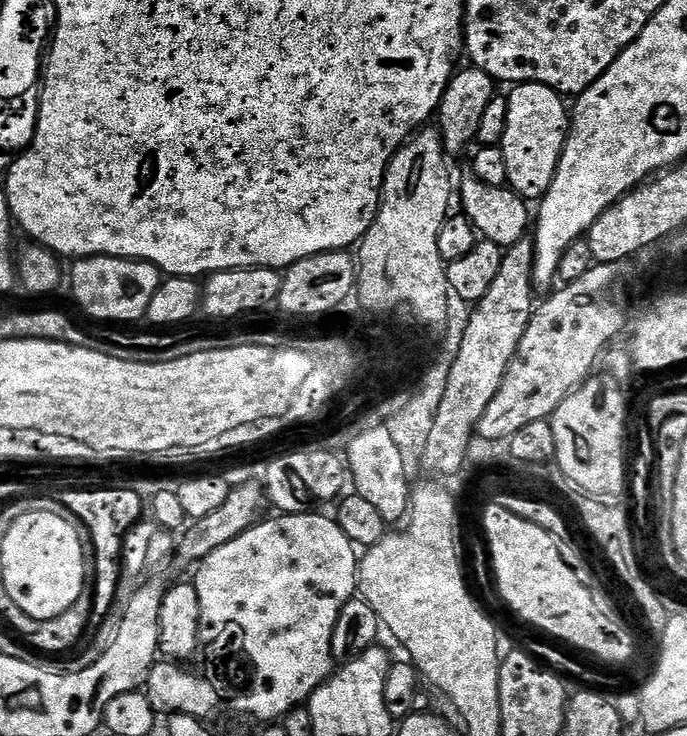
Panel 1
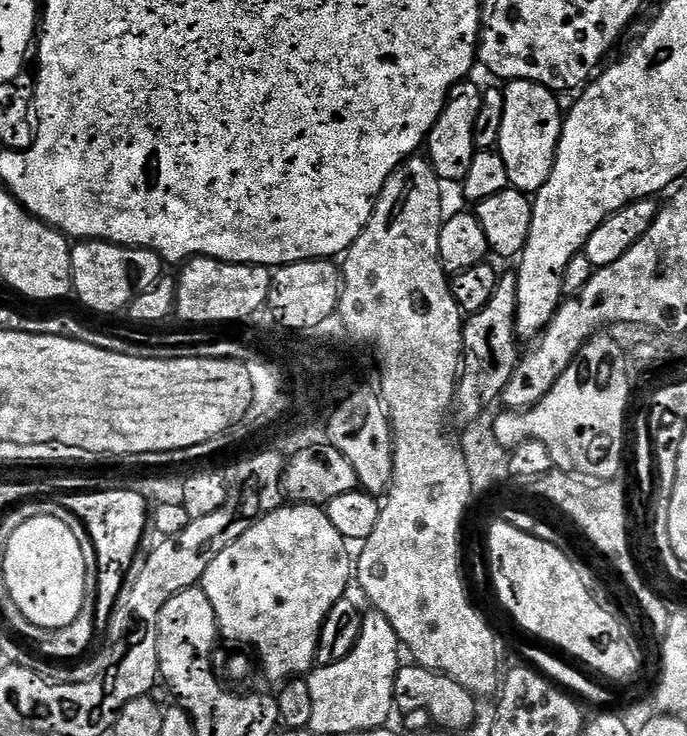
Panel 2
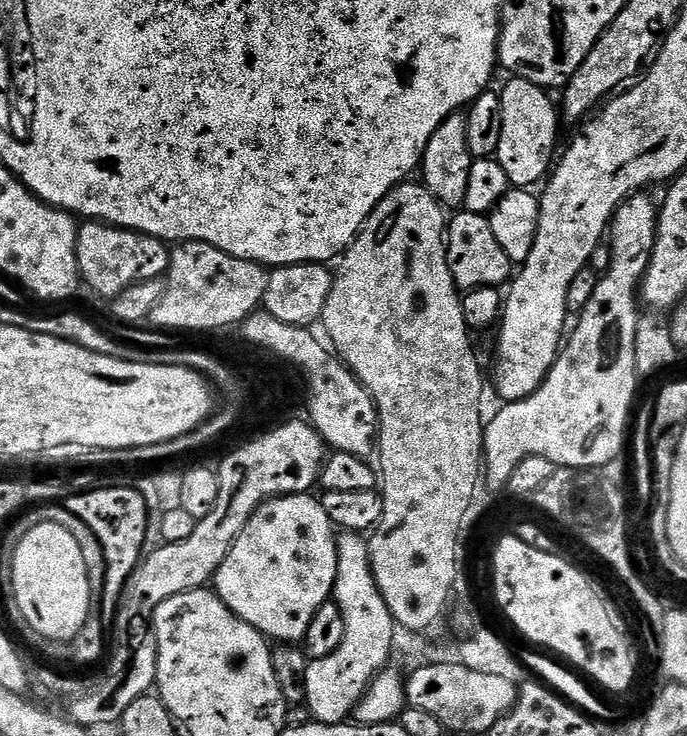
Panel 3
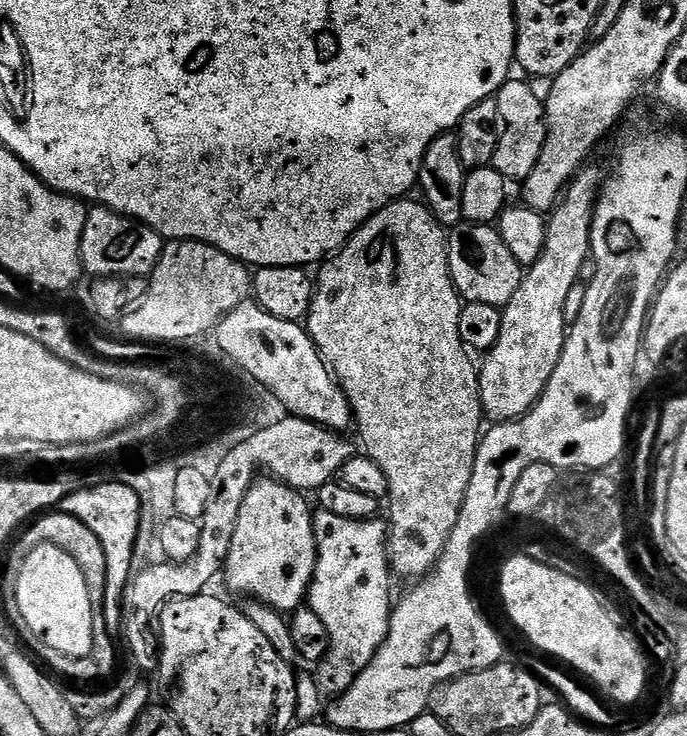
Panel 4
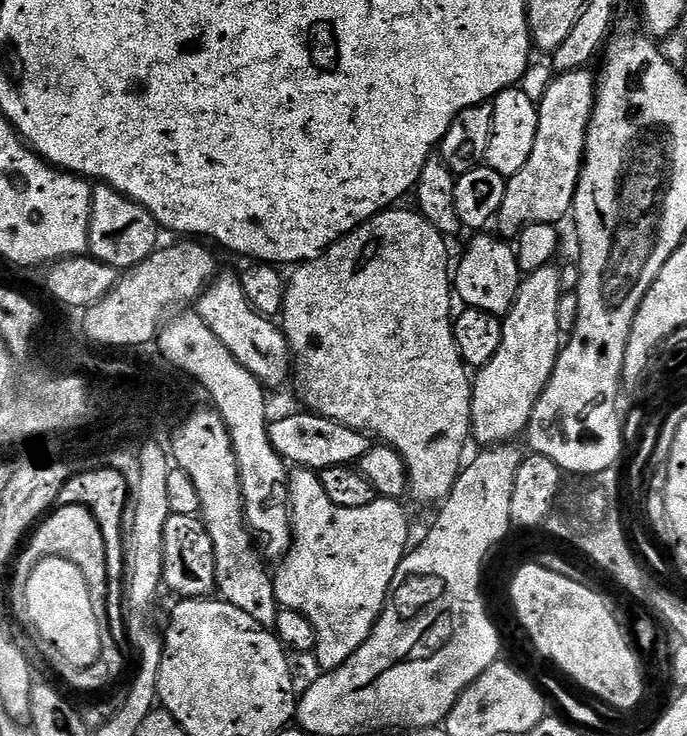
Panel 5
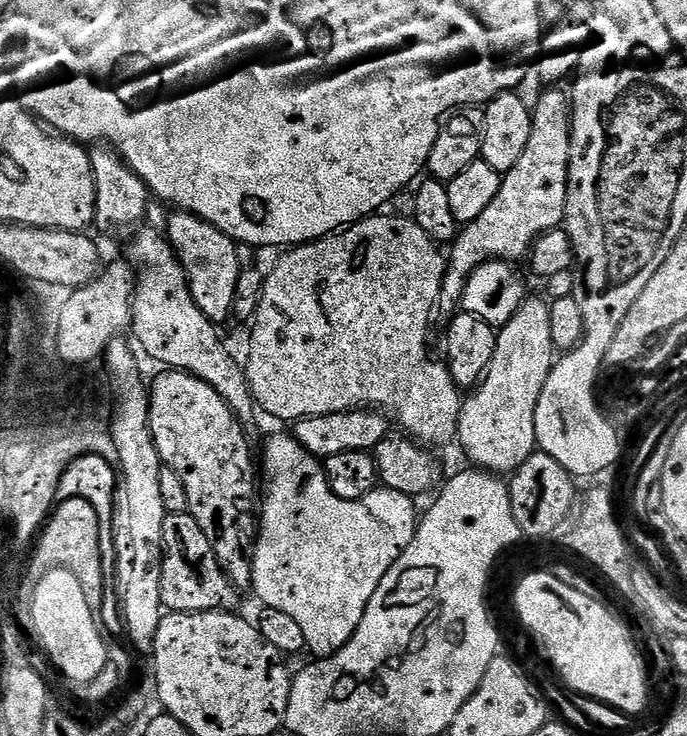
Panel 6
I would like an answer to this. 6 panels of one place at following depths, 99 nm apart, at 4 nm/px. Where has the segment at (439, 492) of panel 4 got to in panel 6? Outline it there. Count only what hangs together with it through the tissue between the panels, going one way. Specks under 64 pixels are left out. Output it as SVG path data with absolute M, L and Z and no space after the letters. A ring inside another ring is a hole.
M373 214L359 220L357 224L324 237L323 240L301 244L281 255L285 256L273 266L272 273L263 277L260 300L256 304L254 319L251 321L253 324L252 337L248 340L248 361L243 361L242 367L244 376L248 379L251 399L256 399L257 406L276 420L303 422L314 416L330 416L338 412L356 410L361 406L375 406L377 409L393 408L404 419L404 428L408 431L405 433L411 434L417 441L432 445L439 440L448 440L451 436L453 439L457 435L462 403L462 392L457 388L455 378L450 374L440 376L441 361L439 364L438 361L432 360L431 354L428 353L428 327L432 324L432 308L434 312L440 298L444 275L448 272L449 257L445 253L444 256L440 253L443 252L441 245L434 243L416 224L415 219L399 214L384 215Z

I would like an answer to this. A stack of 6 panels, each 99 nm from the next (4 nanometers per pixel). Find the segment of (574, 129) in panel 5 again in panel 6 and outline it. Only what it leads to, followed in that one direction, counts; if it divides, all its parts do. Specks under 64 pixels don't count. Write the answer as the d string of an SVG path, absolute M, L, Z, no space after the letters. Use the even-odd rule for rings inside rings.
M544 90L531 105L532 129L526 154L509 171L503 173L498 198L478 214L474 222L463 225L450 248L448 272L440 287L439 311L452 314L464 298L464 283L479 264L497 258L509 262L531 249L544 232L565 223L564 207L568 201L568 163L570 162L570 134L572 106L560 90Z

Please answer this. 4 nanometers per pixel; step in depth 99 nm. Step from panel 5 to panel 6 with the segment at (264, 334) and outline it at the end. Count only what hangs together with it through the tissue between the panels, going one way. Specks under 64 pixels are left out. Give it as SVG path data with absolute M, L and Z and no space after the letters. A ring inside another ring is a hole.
M176 210L171 214L173 216L168 220L166 239L188 276L190 294L198 310L202 310L202 314L206 314L206 318L213 322L221 322L228 315L231 317L236 306L238 278L242 271L236 241L192 212Z

